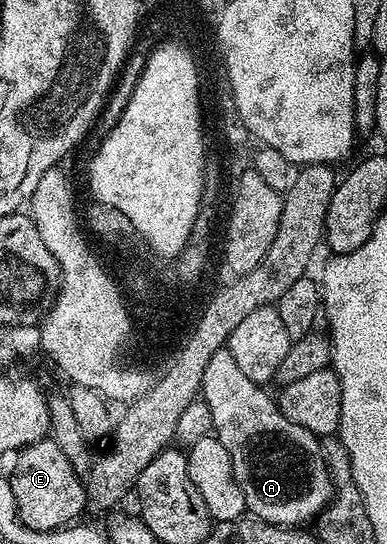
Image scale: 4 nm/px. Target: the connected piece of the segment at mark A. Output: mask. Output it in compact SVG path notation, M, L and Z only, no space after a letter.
M223 348L212 353L212 358L204 369L200 398L212 412L213 433L220 444L228 448L232 472L244 492L247 511L253 517L271 522L274 526L302 528L313 523L331 505L330 493L333 492L335 483L330 477L330 467L320 453L319 435L290 420L282 411L281 405L275 399L274 402L270 399L266 390L269 389L265 385L248 380L248 376L244 376L244 372L236 368L236 360L230 349Z

